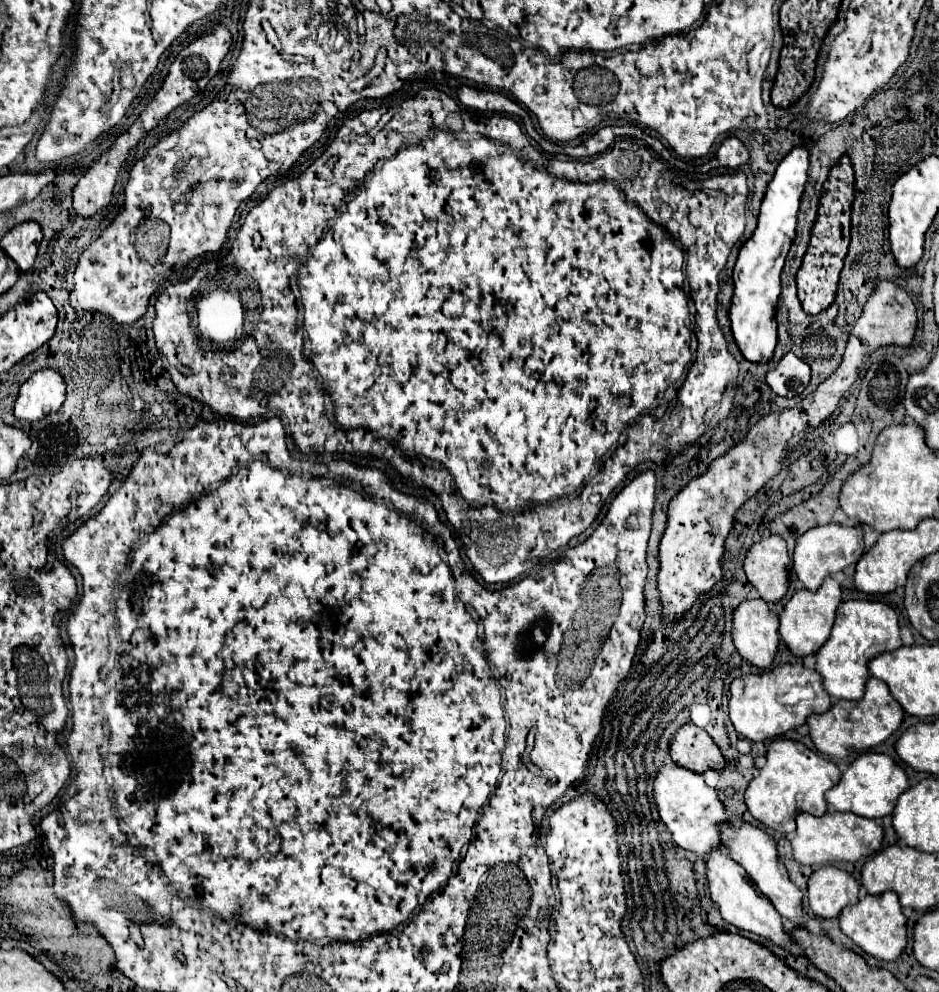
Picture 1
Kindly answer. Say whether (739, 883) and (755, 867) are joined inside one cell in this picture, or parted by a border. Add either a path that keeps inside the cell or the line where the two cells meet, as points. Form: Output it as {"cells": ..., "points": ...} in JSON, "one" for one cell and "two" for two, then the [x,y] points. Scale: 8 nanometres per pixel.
{"cells":"two","points":[[729,855],[746,870],[747,876],[753,881],[753,886],[756,886],[759,892],[766,896]]}

